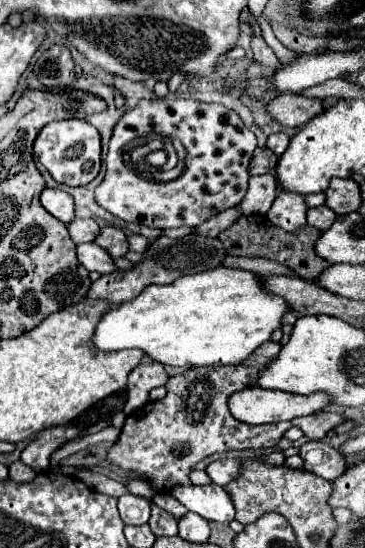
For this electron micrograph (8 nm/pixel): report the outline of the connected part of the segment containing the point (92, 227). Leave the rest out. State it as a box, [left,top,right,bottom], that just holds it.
[68,219,100,245]

